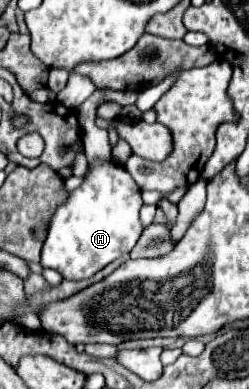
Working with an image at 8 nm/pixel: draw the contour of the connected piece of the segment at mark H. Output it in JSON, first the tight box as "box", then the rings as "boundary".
{"box":[41,160,143,280],"boundary":[[[93,160],[89,164],[89,172],[85,174],[83,184],[71,192],[69,202],[61,204],[51,218],[47,240],[41,252],[41,266],[57,270],[65,280],[83,280],[99,272],[109,262],[127,256],[135,246],[135,242],[139,240],[139,234],[143,232],[143,224],[139,220],[141,206],[143,206],[141,190],[131,178],[131,174],[125,170],[125,166],[113,160]]]}

